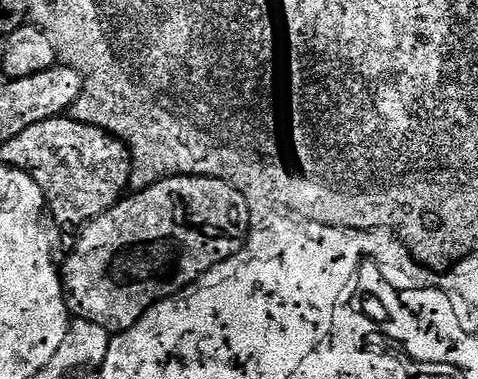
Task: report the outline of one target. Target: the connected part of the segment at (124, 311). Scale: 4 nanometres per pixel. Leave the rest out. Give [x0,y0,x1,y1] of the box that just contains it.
[62,175,250,333]

